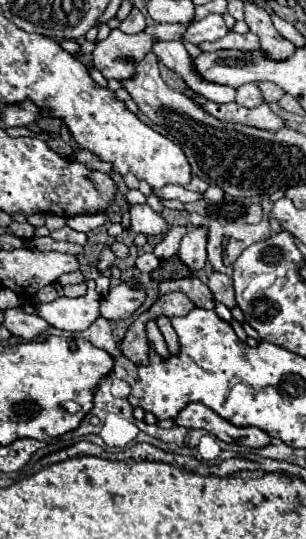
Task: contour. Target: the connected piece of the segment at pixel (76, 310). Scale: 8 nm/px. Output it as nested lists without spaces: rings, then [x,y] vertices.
[[[94,280],[88,282],[88,292],[80,298],[56,298],[48,304],[34,304],[38,316],[42,316],[50,326],[68,330],[68,332],[82,332],[86,330],[98,316],[100,316],[100,296],[94,290]]]

